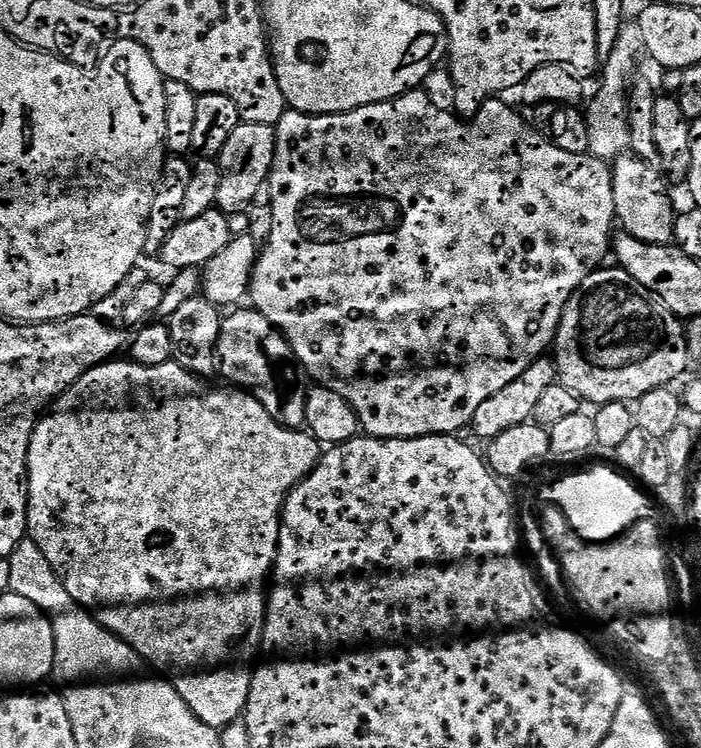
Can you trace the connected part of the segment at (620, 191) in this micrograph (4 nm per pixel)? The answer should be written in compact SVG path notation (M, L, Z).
M633 154L617 157L611 169L616 214L622 228L624 224L623 231L647 244L671 245L676 234L678 208L672 205L665 173L655 163Z

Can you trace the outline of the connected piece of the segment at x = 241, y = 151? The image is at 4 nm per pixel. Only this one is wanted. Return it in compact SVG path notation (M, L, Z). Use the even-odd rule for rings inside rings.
M241 122L238 130L230 134L230 142L221 150L218 157L222 186L218 190L216 203L227 213L243 212L257 203L260 191L265 191L272 175L272 164L276 160L276 130L271 124Z

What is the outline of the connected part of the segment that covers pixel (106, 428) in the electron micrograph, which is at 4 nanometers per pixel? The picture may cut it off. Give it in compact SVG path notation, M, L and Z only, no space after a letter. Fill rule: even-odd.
M117 358L108 361L107 364L100 364L97 368L91 368L89 372L82 374L82 378L78 378L78 382L74 382L74 386L67 388L56 399L56 403L52 405L51 409L41 416L40 421L36 424L34 434L30 438L30 450L28 451L28 536L38 546L38 550L42 550L42 554L46 554L46 560L50 562L50 566L56 571L58 578L66 586L66 590L74 598L76 604L91 612L96 617L96 621L106 630L110 630L115 636L126 641L139 654L141 660L147 662L151 667L153 664L154 667L161 668L161 670L156 670L163 673L170 683L176 687L182 702L186 702L186 706L190 706L190 710L202 722L206 722L206 726L223 730L229 728L235 720L243 717L250 698L254 665L261 655L264 643L264 617L268 603L266 585L276 567L276 555L280 546L280 519L284 514L284 502L292 493L292 489L297 488L315 470L322 455L322 445L312 435L311 431L287 428L285 424L275 420L266 410L266 406L262 406L262 402L257 400L251 391L232 390L236 392L223 392L220 388L207 388L204 384L206 383L200 376L188 372L177 362L146 366L145 364L137 364L128 358Z

